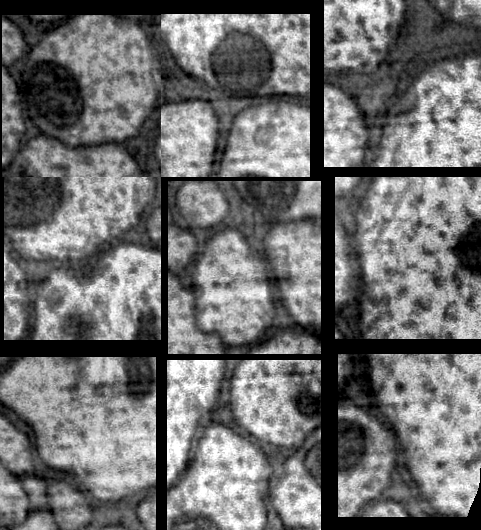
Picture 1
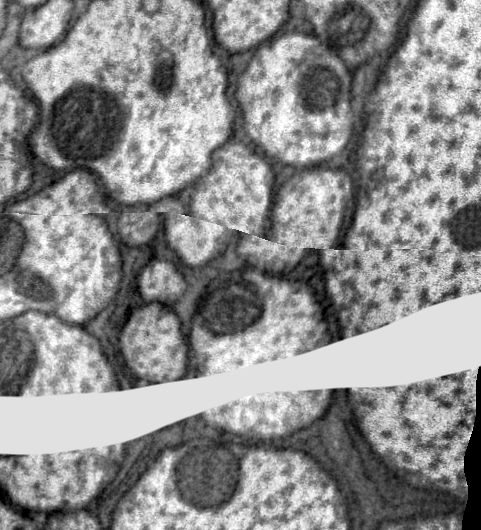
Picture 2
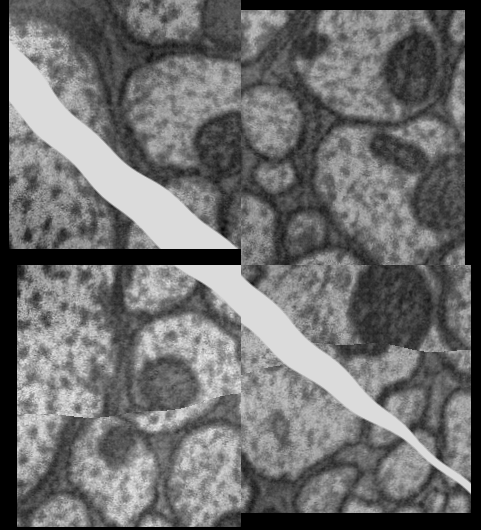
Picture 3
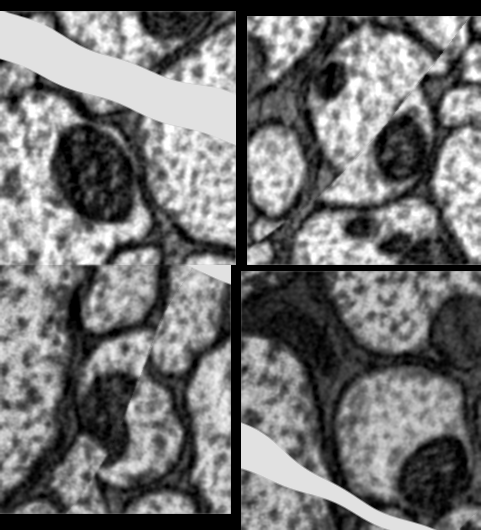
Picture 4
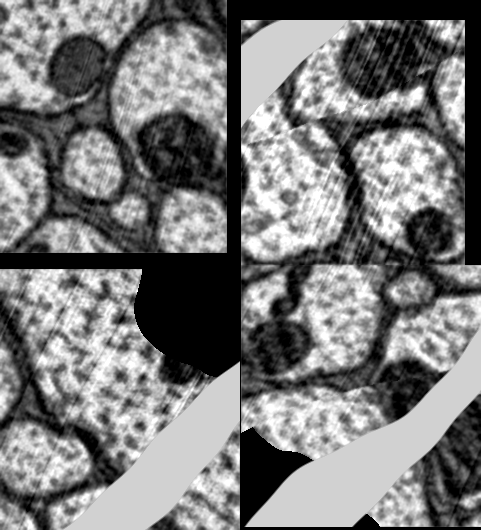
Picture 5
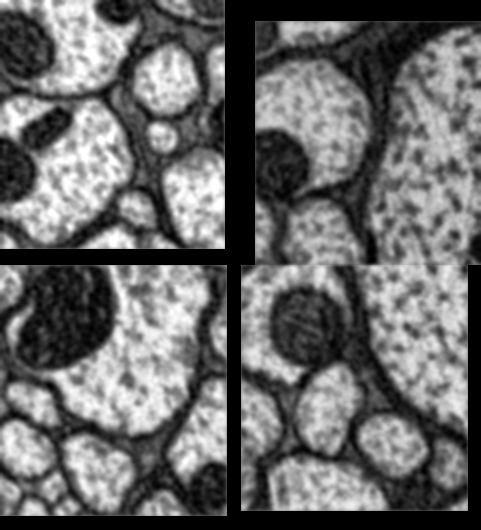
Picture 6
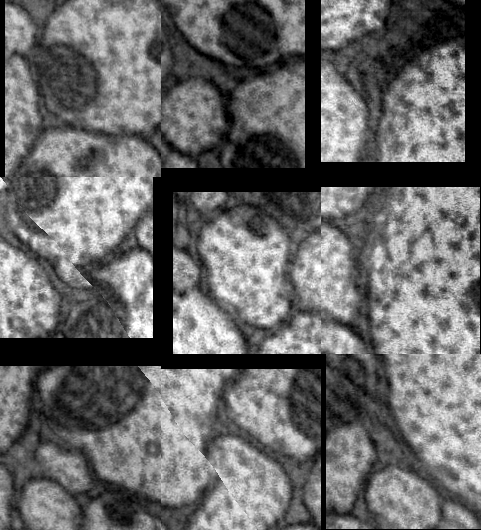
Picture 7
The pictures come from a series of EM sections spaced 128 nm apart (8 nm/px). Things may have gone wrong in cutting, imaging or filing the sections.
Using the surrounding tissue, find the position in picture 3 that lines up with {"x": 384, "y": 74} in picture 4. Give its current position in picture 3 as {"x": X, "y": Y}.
{"x": 371, "y": 31}

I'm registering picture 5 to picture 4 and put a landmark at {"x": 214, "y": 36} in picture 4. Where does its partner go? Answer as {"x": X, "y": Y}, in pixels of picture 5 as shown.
{"x": 264, "y": 390}

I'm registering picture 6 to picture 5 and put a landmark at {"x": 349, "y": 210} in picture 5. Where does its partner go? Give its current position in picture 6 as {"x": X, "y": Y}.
{"x": 169, "y": 426}

